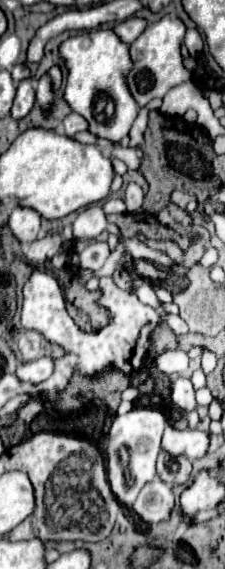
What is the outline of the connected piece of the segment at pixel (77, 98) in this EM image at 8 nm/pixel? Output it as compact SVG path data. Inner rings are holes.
M96 29L96 31L90 31L88 37L92 39L92 43L88 47L82 47L82 39L84 39L82 35L70 37L60 47L60 55L64 57L66 67L68 67L68 81L66 81L64 97L66 97L68 105L72 107L72 111L80 113L88 121L88 131L94 137L106 139L110 143L120 143L128 135L128 131L138 115L138 105L130 97L130 91L126 89L126 81L124 81L126 73L130 71L128 45L122 45L122 41L118 41L118 37L114 35L112 29ZM100 93L108 95L116 105L114 117L106 123L98 123L94 119L94 101Z

